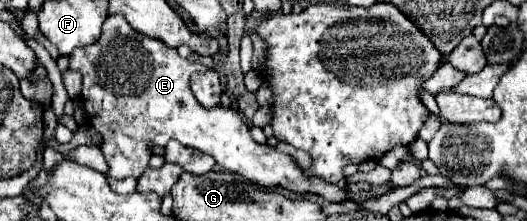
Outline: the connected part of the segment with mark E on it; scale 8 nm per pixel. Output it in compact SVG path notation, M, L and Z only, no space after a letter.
M108 16L102 24L102 34L98 42L74 50L70 54L70 70L76 70L82 74L82 106L92 118L94 130L102 136L100 150L108 164L108 176L122 180L122 178L138 178L148 166L148 160L152 156L154 146L166 146L168 140L178 140L184 146L190 146L194 150L200 150L204 154L210 154L216 164L228 172L236 172L244 176L246 180L258 184L258 186L284 186L292 192L312 192L324 196L328 202L344 202L348 200L348 190L340 190L320 178L306 178L300 170L300 166L294 162L292 156L278 152L276 148L270 148L268 144L258 144L252 140L248 126L244 124L242 116L224 106L216 108L202 108L198 100L194 98L192 90L188 88L188 78L194 72L204 72L205 66L192 66L186 58L180 58L174 48L168 48L162 40L148 38L140 32L136 32L122 16Z

